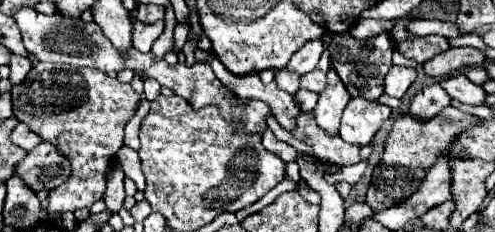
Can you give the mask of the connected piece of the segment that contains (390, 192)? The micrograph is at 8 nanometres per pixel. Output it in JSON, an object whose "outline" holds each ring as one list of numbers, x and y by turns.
{"outline":[[453,106,443,108,439,114,435,114,427,122,419,122,411,114,399,116,393,122,391,132,385,140,383,158,373,170,371,186,367,192,367,204,375,212,379,212,379,210,387,210,387,208,407,200,419,188,419,184,425,180,425,174,435,164,435,160,449,148,451,138,455,134,459,134,463,128,469,128,469,124,479,124,479,118,465,114]]}

